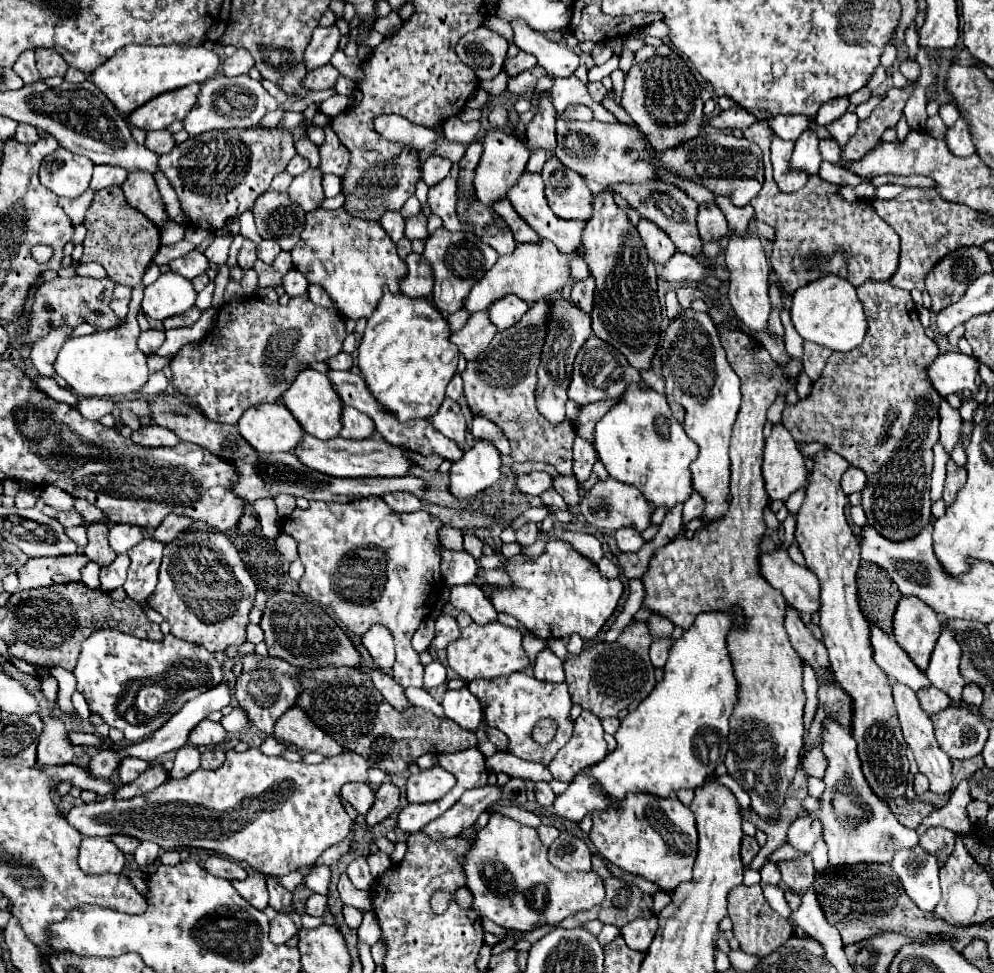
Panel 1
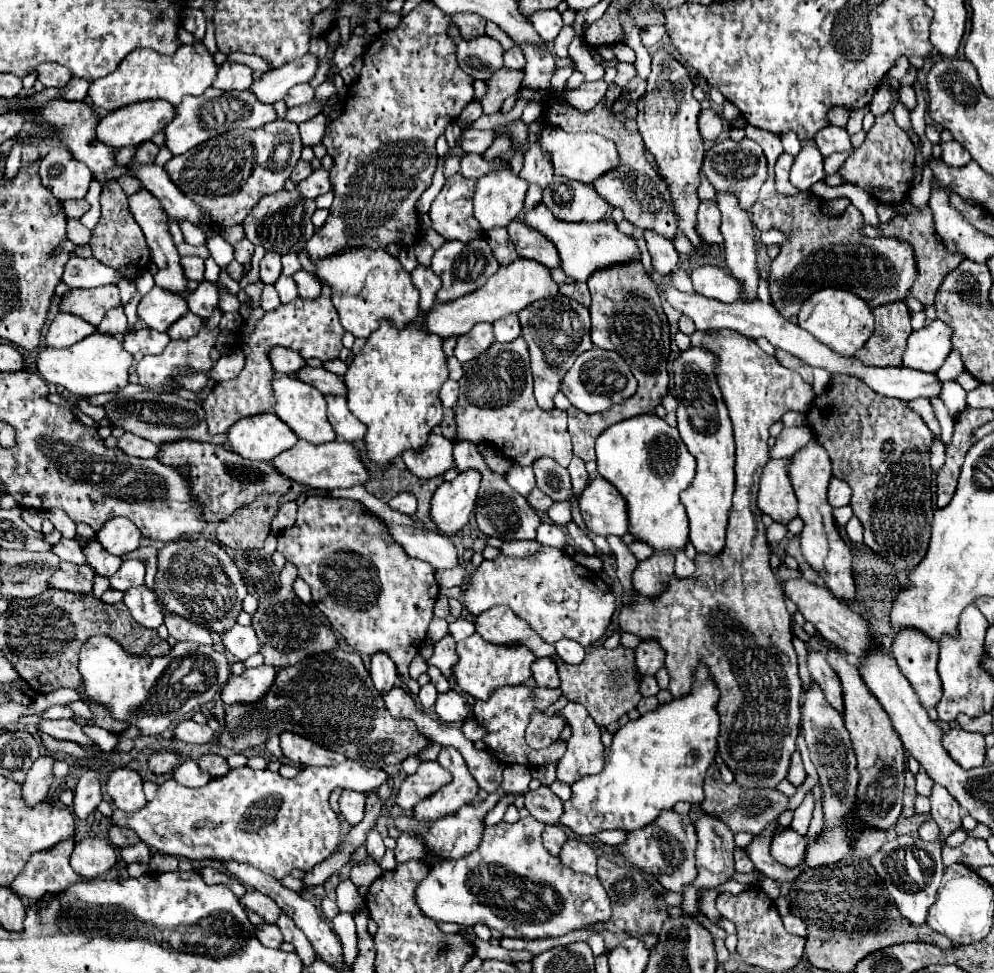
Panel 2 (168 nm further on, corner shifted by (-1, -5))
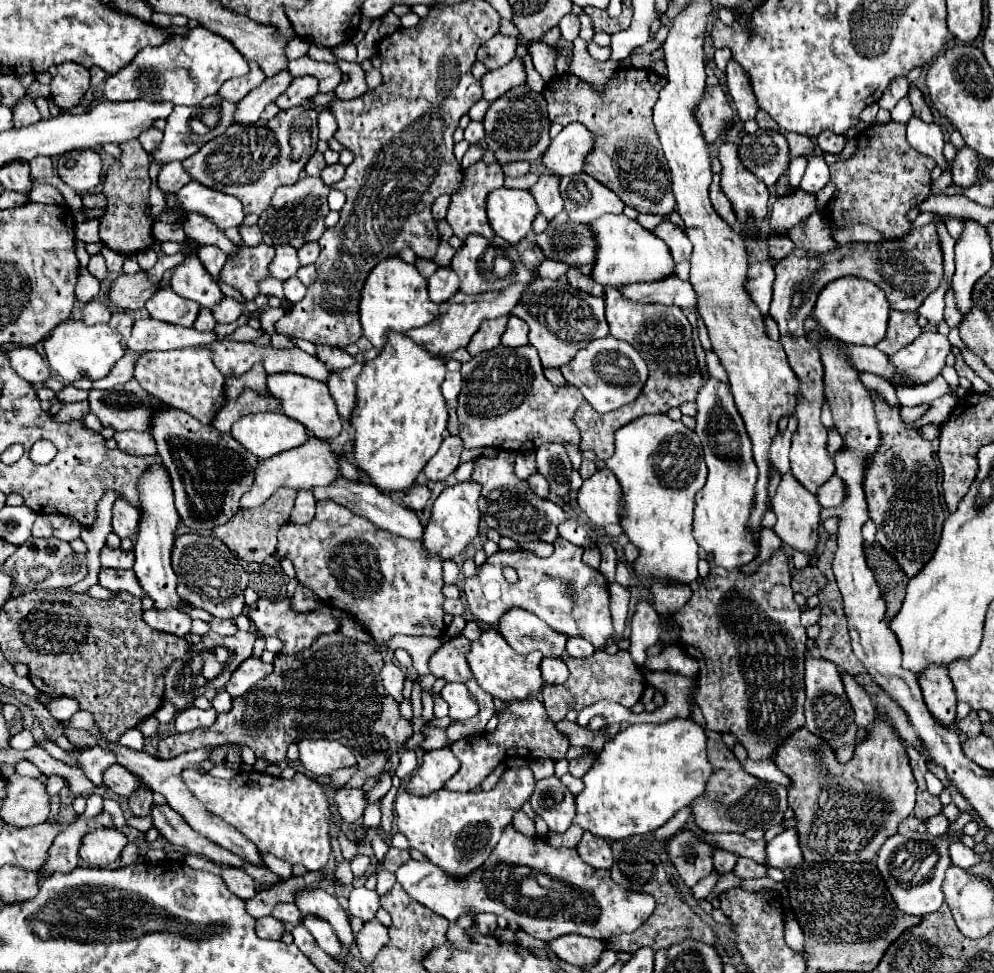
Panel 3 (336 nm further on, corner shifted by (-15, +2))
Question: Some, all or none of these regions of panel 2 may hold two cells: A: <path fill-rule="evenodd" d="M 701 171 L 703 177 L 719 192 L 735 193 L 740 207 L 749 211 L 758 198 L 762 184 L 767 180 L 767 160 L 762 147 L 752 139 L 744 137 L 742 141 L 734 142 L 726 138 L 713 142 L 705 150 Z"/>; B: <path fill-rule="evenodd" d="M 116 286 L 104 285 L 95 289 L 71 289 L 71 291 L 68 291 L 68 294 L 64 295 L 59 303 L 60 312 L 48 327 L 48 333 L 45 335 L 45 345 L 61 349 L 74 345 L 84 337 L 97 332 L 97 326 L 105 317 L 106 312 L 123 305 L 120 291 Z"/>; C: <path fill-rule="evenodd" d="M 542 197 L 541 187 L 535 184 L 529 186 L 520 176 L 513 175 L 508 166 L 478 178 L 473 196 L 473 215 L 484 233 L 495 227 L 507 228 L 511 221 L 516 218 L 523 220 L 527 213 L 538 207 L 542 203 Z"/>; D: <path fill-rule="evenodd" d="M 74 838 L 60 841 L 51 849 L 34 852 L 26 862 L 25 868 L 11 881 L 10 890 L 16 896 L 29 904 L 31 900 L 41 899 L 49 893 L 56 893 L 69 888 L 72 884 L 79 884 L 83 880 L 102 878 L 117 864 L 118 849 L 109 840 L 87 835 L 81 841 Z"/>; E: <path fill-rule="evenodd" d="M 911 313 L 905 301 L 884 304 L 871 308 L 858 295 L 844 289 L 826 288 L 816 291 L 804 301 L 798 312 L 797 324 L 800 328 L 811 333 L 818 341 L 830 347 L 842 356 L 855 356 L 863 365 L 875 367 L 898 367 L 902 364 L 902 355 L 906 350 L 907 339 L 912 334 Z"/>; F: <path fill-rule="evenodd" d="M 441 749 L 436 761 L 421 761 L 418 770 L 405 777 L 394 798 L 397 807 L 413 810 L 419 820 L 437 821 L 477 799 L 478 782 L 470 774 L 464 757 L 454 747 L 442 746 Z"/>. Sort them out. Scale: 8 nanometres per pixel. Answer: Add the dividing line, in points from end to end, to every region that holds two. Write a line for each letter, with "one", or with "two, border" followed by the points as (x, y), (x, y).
A: one
B: two, border (60, 312), (72, 313), (96, 326)
C: two, border (529, 186), (525, 192), (524, 202), (518, 214), (519, 217)
D: two, border (76, 843), (71, 850), (68, 862), (70, 867), (83, 879)
E: two, border (871, 308), (870, 310), (874, 317), (873, 333), (855, 355)
F: two, border (436, 760), (450, 773), (451, 779), (435, 792), (425, 796), (413, 809)

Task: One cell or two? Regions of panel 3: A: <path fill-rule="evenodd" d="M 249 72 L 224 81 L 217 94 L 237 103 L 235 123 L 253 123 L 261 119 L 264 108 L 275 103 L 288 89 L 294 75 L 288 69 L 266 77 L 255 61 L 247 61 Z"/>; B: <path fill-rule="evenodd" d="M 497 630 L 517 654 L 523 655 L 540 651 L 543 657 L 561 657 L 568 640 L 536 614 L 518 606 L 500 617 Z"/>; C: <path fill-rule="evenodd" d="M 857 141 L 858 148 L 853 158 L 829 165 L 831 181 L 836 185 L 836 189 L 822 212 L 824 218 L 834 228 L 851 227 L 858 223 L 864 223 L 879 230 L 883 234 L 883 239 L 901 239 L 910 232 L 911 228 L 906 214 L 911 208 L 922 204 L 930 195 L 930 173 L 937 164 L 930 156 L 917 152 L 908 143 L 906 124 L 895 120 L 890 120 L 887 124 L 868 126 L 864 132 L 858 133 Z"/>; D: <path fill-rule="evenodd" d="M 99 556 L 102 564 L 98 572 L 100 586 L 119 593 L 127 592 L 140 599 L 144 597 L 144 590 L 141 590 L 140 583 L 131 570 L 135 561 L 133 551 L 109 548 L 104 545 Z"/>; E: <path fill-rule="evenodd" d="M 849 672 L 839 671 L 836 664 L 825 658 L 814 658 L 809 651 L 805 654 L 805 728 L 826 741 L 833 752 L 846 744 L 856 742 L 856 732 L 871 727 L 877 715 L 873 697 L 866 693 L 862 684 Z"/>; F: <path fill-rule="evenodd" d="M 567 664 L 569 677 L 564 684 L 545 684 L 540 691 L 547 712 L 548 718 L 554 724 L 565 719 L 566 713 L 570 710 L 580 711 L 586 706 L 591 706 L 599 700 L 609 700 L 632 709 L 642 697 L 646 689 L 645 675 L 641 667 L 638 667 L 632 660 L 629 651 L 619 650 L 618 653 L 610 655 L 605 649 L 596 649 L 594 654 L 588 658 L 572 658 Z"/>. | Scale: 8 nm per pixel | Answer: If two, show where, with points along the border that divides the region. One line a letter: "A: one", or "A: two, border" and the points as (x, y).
A: two, border (266, 77), (251, 90), (236, 102)
B: one
C: one
D: two, border (102, 567), (116, 568), (130, 569)
E: two, border (841, 671), (840, 679), (854, 714), (855, 723), (859, 728)
F: one

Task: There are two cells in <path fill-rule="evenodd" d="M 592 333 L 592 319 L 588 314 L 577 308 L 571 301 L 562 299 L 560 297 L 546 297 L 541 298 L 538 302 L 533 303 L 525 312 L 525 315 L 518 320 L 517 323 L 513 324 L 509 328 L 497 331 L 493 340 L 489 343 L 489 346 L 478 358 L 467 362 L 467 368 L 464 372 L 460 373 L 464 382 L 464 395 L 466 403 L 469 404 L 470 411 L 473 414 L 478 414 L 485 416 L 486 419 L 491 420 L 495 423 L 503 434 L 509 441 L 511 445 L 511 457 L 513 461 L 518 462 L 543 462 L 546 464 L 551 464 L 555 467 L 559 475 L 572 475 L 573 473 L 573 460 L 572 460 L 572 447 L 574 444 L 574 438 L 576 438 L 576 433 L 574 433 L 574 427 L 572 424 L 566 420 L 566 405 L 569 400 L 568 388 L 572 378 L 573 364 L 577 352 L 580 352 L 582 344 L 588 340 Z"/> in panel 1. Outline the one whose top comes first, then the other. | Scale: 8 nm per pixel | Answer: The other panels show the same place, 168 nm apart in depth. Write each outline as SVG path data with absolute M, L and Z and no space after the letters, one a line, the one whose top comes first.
M552 297L541 298L533 303L525 312L525 315L509 328L497 331L489 346L478 358L467 362L467 368L460 373L464 382L464 395L473 414L485 416L495 423L511 445L511 457L518 462L543 462L555 467L559 475L572 475L573 460L572 447L574 444L574 427L565 419L558 426L551 425L538 411L536 405L535 389L538 382L538 367L542 348L545 344L546 332L550 321L550 309Z
M555 297L551 301L550 321L545 344L540 356L538 382L536 384L536 405L540 414L553 426L566 419L566 405L569 400L568 388L572 378L573 364L577 352L592 333L592 319L571 301Z

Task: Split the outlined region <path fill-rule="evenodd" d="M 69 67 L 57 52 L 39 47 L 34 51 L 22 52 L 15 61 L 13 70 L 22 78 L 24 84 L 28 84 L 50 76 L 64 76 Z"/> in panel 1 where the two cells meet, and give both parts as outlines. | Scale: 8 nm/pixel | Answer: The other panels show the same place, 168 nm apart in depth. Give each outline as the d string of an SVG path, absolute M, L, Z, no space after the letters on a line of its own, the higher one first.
M39 47L35 49L34 56L36 57L36 66L41 79L50 76L64 76L66 70L70 67L66 64L65 59L62 59L61 55L47 48Z
M24 51L13 65L14 72L24 81L24 84L35 83L41 79L36 66L34 51Z

